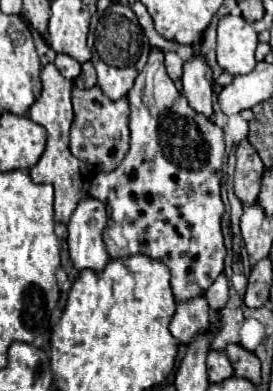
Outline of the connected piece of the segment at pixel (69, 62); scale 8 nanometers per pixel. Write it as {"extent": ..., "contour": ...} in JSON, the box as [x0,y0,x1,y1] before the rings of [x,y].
{"extent":[55,54,81,80],"contour":[[[57,54],[55,66],[67,80],[75,80],[79,76],[79,72],[81,72],[81,64],[75,58],[67,56],[67,54]]]}

